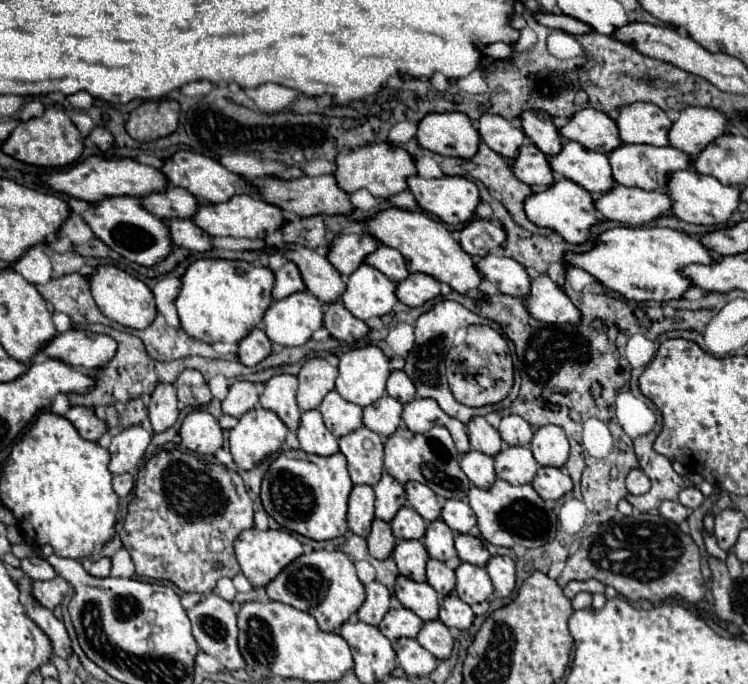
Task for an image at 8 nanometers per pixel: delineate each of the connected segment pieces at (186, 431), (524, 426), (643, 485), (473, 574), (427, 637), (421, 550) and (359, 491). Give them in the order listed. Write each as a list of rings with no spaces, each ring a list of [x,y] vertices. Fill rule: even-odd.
[[[204,408],[190,412],[180,426],[182,446],[196,454],[214,454],[222,446],[222,428]]]
[[[508,414],[508,416],[502,416],[500,420],[500,426],[498,426],[498,432],[502,436],[502,440],[510,446],[528,446],[530,440],[532,440],[532,426],[528,428],[528,422],[516,414]]]
[[[634,468],[626,476],[626,488],[628,488],[630,494],[644,494],[644,492],[650,490],[650,480],[646,478],[646,474],[642,470]]]
[[[462,562],[456,568],[456,596],[466,604],[484,602],[492,596],[494,588],[492,582],[482,566],[474,566],[468,562]]]
[[[430,620],[430,622],[424,622],[424,628],[420,628],[416,640],[428,650],[432,652],[436,658],[444,660],[452,654],[452,646],[454,646],[454,640],[448,632],[448,628],[444,624],[440,624],[440,620]]]
[[[398,540],[392,550],[392,558],[396,560],[400,574],[416,582],[426,580],[424,566],[428,560],[428,552],[420,540]]]
[[[358,484],[348,500],[348,528],[358,536],[368,536],[374,520],[374,490],[368,484]]]

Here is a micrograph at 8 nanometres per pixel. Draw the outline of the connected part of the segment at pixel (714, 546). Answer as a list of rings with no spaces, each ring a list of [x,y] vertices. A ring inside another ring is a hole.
[[[704,530],[704,544],[706,544],[708,554],[712,554],[712,556],[716,556],[716,558],[720,558],[720,560],[724,560],[724,558],[726,558],[726,552],[718,546],[716,538],[714,538],[708,530]]]

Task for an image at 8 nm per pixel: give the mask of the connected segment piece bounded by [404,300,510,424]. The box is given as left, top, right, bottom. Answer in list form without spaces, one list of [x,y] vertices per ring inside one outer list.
[[[442,300],[442,302],[436,302],[432,308],[428,308],[414,324],[414,330],[416,330],[416,344],[412,348],[412,352],[408,352],[406,356],[406,366],[404,366],[404,372],[408,374],[408,378],[412,380],[412,384],[416,386],[416,396],[418,398],[432,398],[438,402],[438,406],[452,418],[460,420],[460,422],[468,422],[472,416],[484,416],[486,412],[492,412],[492,410],[502,410],[502,408],[508,408],[510,402],[498,402],[498,404],[490,404],[490,406],[482,406],[482,408],[470,408],[470,406],[464,406],[460,404],[450,388],[448,388],[448,382],[446,382],[446,370],[444,370],[444,358],[450,350],[450,344],[454,340],[454,332],[458,328],[464,328],[464,326],[472,326],[472,324],[486,324],[498,332],[502,332],[500,324],[488,320],[488,318],[482,318],[482,316],[476,316],[474,312],[470,312],[468,308],[464,308],[462,304],[454,302],[454,300]]]

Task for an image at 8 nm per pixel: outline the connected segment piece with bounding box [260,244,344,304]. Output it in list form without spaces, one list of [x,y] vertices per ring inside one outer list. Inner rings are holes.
[[[284,244],[284,248],[262,246],[260,252],[266,252],[266,254],[276,252],[276,254],[284,256],[286,260],[294,262],[300,270],[300,276],[306,284],[306,290],[310,290],[318,300],[330,304],[342,296],[342,292],[344,292],[342,276],[316,250],[310,250],[310,248],[300,246],[300,244]]]

